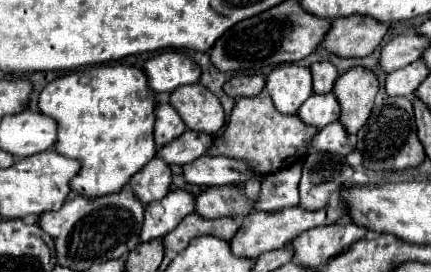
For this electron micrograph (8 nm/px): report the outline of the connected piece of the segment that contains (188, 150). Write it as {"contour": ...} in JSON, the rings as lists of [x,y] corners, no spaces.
{"contour":[[[187,130],[179,138],[175,138],[169,144],[157,148],[155,156],[165,160],[169,166],[173,166],[173,164],[183,166],[183,164],[189,164],[191,160],[207,154],[211,142],[213,142],[213,138],[209,134]]]}

